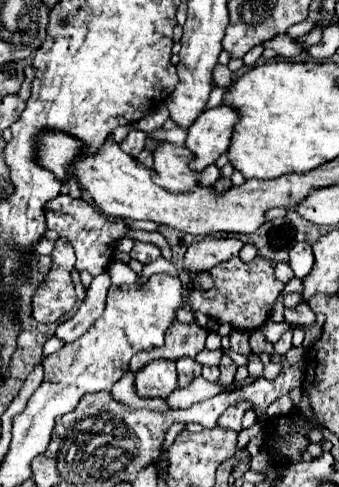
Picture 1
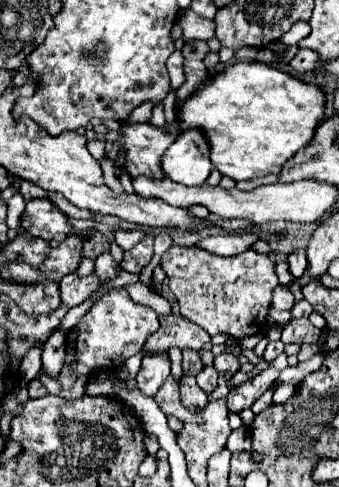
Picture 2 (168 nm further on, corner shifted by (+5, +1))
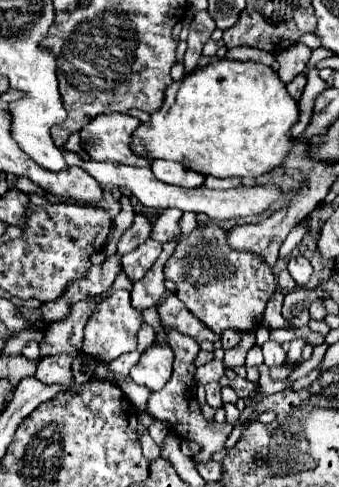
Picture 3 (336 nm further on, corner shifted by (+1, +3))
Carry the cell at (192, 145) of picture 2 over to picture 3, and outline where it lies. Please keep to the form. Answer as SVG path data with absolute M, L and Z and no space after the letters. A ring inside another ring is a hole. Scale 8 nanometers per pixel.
M157 159L151 163L151 171L155 173L155 177L167 185L179 185L179 187L187 187L187 189L195 189L201 187L205 177L195 173L195 171L187 171L187 167L183 167L177 161L163 161Z

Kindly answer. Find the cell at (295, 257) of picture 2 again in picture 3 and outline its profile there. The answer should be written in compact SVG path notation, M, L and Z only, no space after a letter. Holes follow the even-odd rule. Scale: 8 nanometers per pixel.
M303 255L293 257L293 259L289 261L287 269L289 269L291 277L297 281L297 285L299 285L299 287L305 287L305 283L309 281L309 277L311 277L311 273L313 273L311 263L309 263L309 261L307 261Z

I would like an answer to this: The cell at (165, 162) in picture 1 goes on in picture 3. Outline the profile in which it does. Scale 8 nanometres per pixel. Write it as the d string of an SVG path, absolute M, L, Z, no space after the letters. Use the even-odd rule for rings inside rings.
M99 115L79 131L81 149L95 161L149 167L151 161L137 157L129 147L131 133L137 129L137 125L139 119L131 115Z

